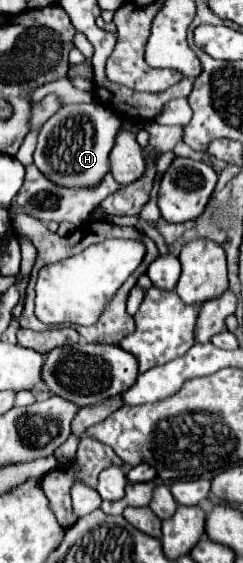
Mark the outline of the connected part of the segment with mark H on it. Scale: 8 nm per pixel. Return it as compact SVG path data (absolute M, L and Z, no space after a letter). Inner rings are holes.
M67 104L61 106L41 128L33 154L35 166L57 186L85 188L99 186L109 172L109 152L121 128L121 118L101 104Z

